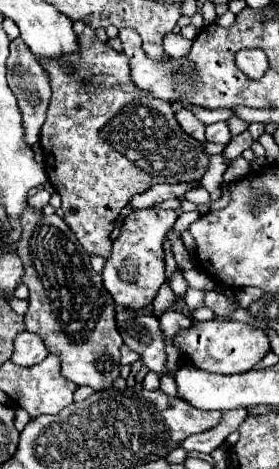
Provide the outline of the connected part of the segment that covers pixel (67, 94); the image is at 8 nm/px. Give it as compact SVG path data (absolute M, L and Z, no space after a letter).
M74 23L78 33L78 51L60 55L58 59L36 57L46 69L52 85L50 107L46 121L40 131L40 145L46 157L46 175L48 181L62 197L64 221L88 253L100 257L110 255L112 241L108 239L112 231L112 221L122 207L128 205L130 197L146 191L154 183L200 183L204 177L210 157L204 151L204 145L184 133L174 117L170 103L154 99L150 93L140 91L130 81L128 59L124 53L110 49L102 43L90 27L84 23Z

